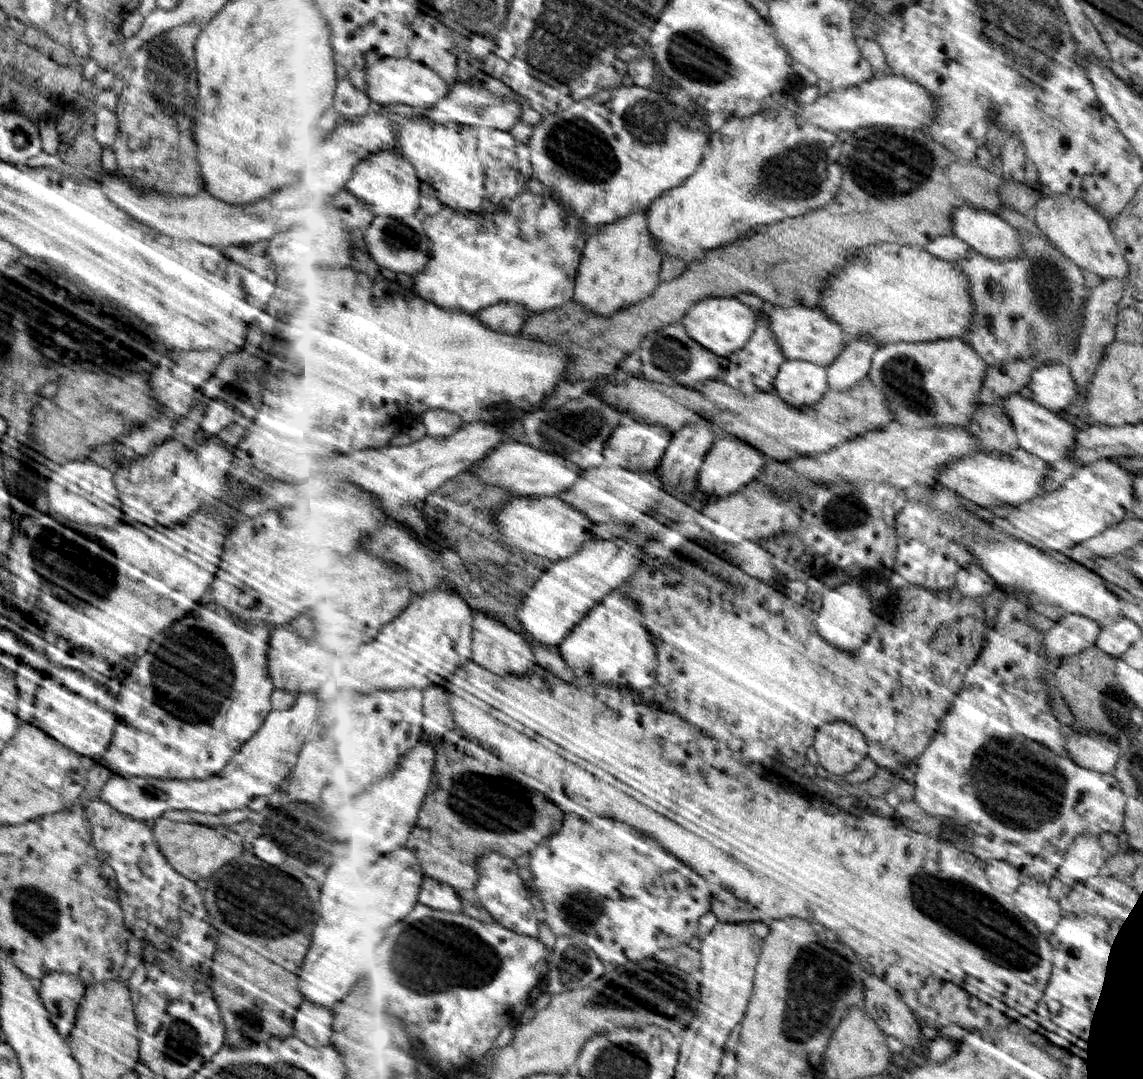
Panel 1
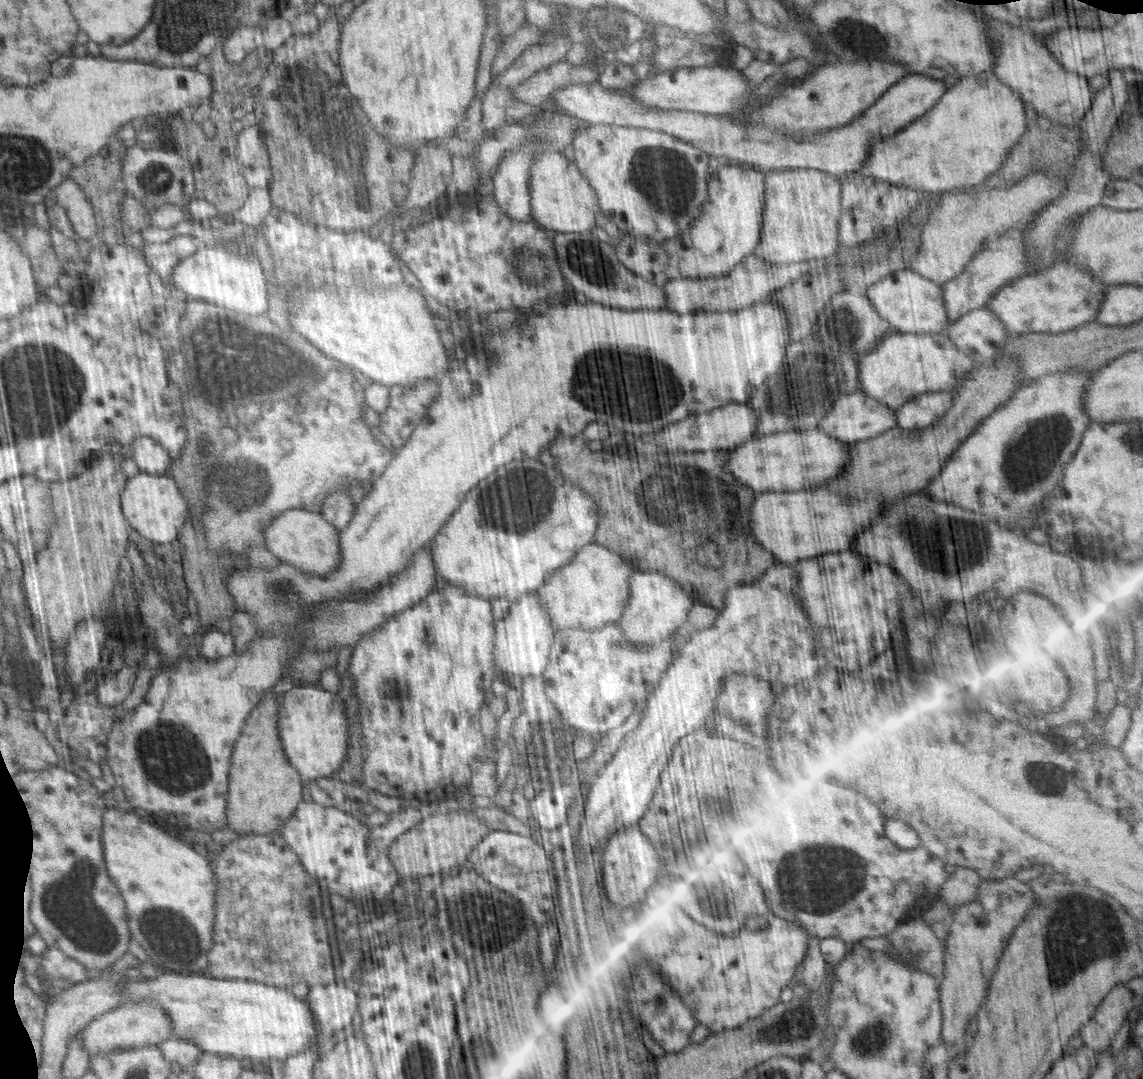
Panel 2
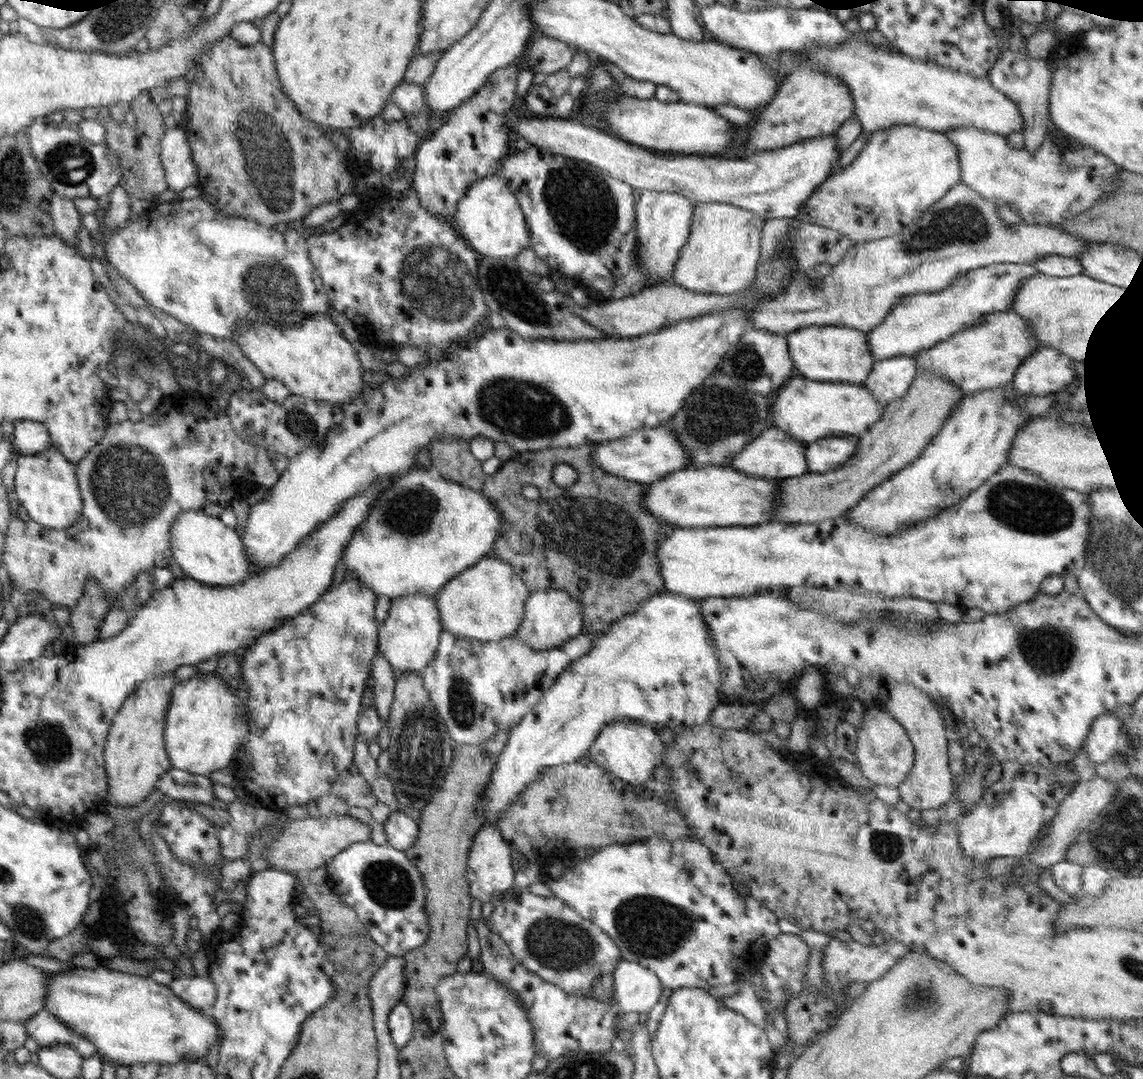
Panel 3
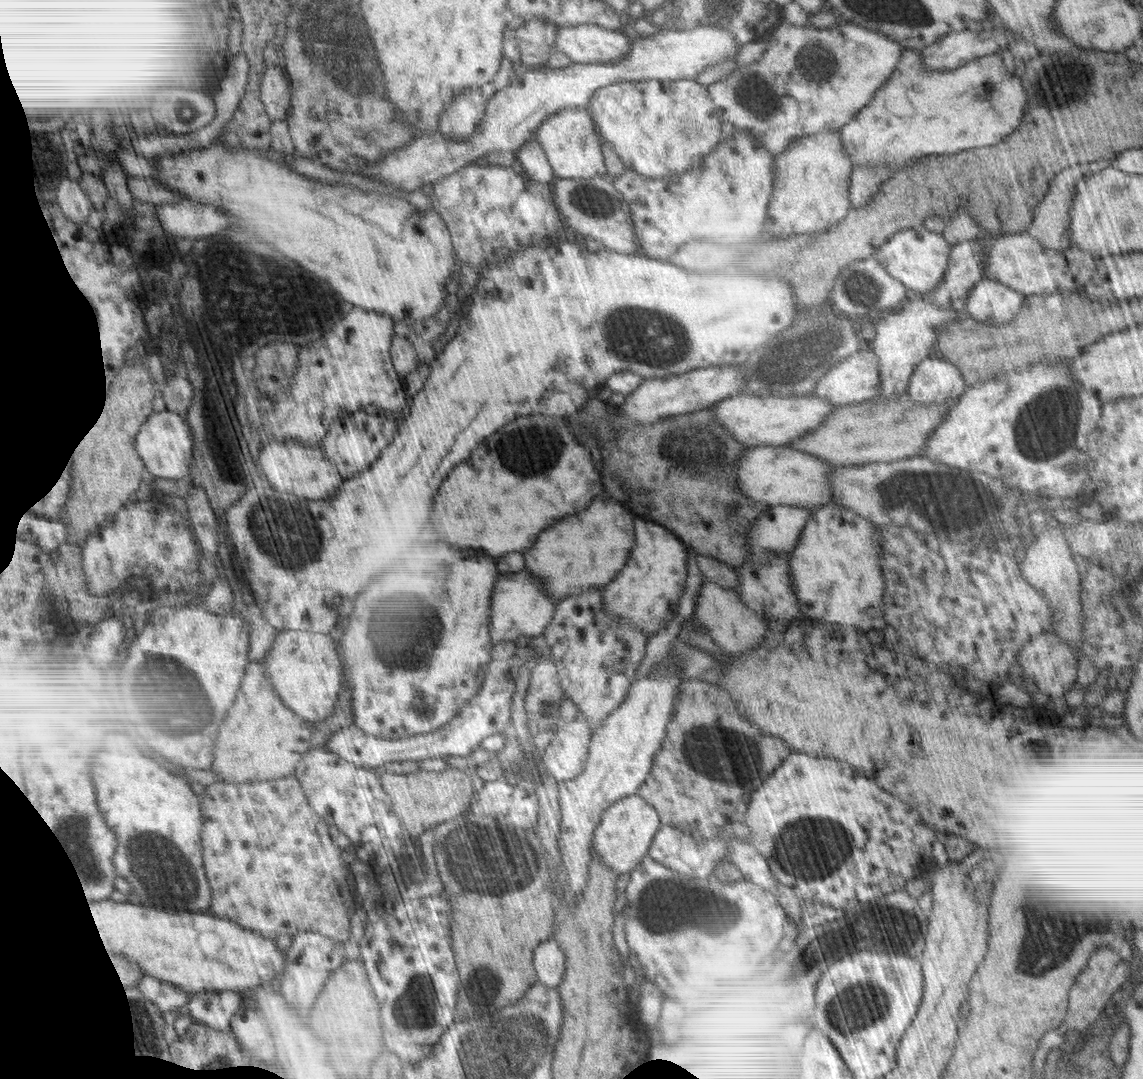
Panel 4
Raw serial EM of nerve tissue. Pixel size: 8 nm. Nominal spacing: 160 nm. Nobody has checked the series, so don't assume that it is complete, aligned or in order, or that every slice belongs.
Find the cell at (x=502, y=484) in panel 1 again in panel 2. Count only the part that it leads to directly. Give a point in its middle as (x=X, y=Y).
(x=796, y=461)

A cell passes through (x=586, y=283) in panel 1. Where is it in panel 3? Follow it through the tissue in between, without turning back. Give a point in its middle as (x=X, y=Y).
(x=722, y=256)

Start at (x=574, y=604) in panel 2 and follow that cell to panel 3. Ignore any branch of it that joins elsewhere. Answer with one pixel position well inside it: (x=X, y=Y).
(x=486, y=603)

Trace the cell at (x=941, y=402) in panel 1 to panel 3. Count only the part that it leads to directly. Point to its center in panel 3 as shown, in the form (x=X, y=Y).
(x=1046, y=372)

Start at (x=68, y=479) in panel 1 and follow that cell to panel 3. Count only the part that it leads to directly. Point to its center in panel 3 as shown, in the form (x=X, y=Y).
(x=207, y=551)

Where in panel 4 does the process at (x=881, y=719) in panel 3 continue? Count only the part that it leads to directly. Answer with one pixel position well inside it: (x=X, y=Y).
(x=1052, y=663)

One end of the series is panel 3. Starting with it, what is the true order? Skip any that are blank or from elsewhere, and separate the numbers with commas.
3, 2, 4, 1

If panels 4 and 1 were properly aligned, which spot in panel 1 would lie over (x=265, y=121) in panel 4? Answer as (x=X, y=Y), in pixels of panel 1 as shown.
(x=95, y=157)

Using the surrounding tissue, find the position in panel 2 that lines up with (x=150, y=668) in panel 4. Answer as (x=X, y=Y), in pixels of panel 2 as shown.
(x=141, y=732)

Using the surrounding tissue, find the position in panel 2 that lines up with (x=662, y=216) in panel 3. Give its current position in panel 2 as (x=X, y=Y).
(x=747, y=182)

